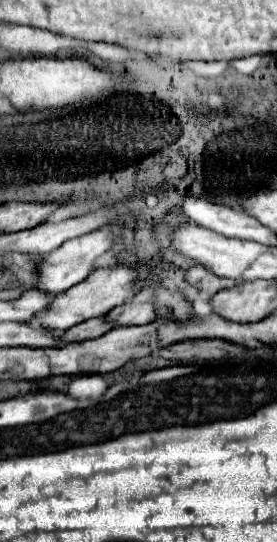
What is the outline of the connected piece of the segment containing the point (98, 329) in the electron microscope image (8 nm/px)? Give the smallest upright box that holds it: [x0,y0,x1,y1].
[62,317,114,343]

